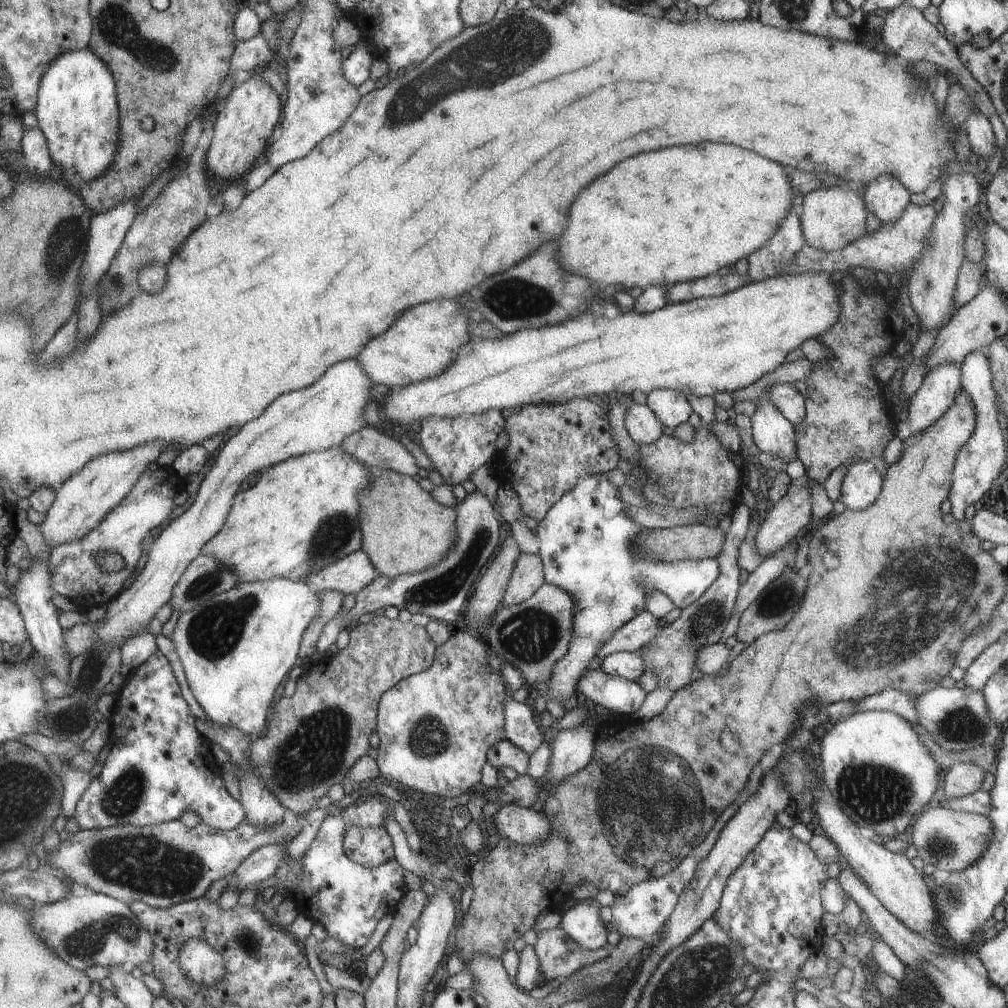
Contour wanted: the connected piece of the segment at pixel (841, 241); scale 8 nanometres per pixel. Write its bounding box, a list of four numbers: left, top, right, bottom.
[799,182,868,252]

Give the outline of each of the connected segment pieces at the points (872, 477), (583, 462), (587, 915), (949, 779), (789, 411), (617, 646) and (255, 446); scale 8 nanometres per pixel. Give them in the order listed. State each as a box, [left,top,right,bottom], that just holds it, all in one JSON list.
[[840,459,882,511],[492,398,621,522],[559,899,606,950],[942,764,986,798],[766,383,807,425],[597,610,668,658],[66,359,374,659]]

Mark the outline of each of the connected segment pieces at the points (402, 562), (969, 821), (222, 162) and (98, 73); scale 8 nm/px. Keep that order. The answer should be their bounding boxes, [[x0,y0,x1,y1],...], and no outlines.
[[358,470,458,578],[907,804,994,873],[204,68,284,180],[36,46,121,191]]

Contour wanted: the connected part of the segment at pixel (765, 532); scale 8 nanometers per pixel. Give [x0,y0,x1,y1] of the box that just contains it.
[755,477,812,559]

